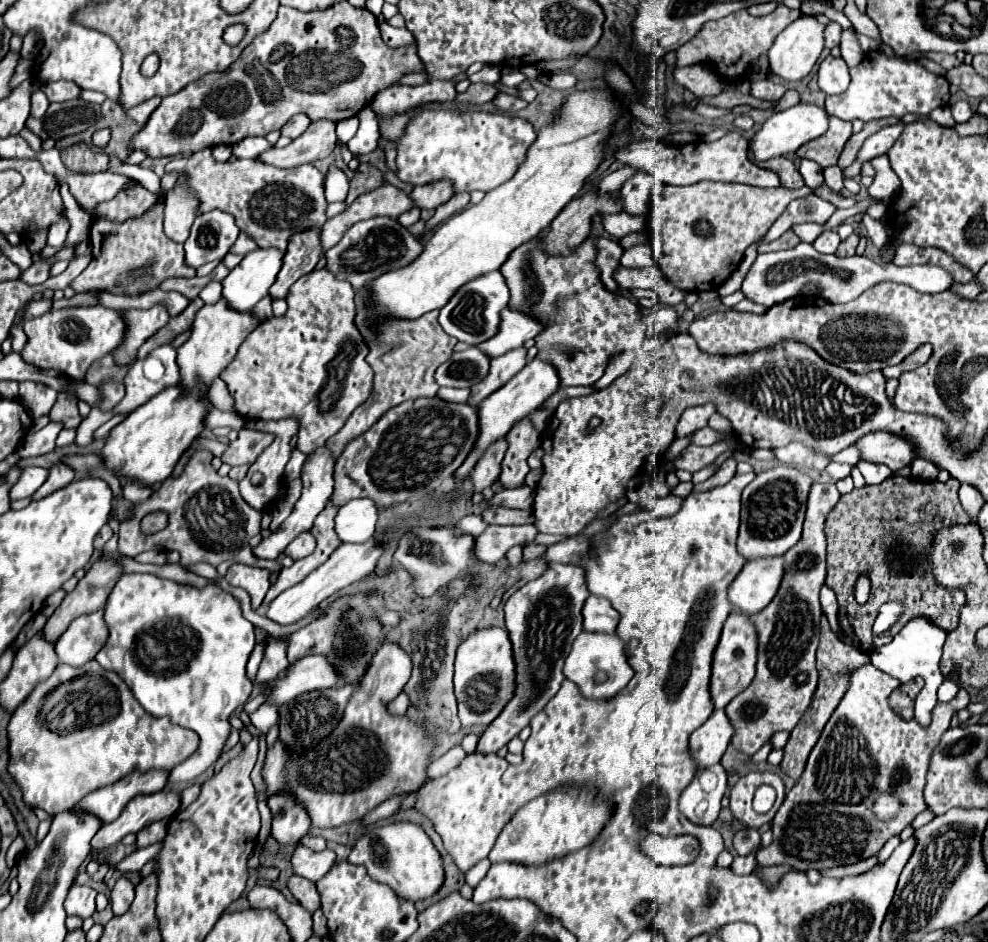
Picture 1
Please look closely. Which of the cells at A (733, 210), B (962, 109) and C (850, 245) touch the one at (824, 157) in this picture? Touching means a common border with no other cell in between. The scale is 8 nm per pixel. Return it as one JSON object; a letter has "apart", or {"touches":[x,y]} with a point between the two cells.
{"A":"apart","B":"apart","C":"apart"}

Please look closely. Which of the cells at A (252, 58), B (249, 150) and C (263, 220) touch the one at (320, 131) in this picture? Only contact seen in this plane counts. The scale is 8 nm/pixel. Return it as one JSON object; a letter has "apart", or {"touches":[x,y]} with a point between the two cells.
{"A":{"touches":[325,119]},"B":{"touches":[265,152]},"C":{"touches":[282,167]}}

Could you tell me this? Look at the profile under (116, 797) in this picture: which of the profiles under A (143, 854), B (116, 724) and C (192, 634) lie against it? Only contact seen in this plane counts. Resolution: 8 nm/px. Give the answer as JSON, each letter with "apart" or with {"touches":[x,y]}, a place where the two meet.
{"A":"apart","B":{"touches":[118,780]},"C":{"touches":[166,779]}}

